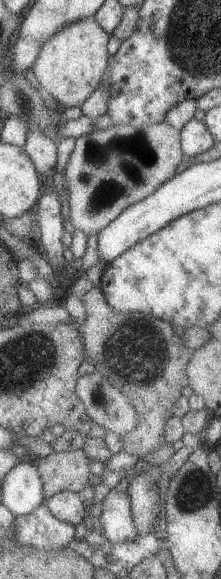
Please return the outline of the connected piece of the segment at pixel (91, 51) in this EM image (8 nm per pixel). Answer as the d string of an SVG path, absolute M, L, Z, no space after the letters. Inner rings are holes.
M93 17L65 25L59 32L48 37L30 66L42 92L55 100L61 108L80 107L101 84L110 56L105 49L108 38L109 35Z

